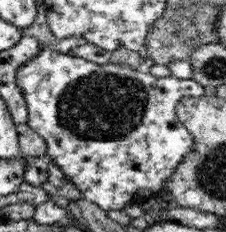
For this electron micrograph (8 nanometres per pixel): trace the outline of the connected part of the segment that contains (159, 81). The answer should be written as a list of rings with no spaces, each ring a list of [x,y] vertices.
[[[54,46],[50,47],[50,49],[44,47],[44,50],[35,59],[31,59],[27,65],[21,65],[21,69],[17,69],[17,85],[20,87],[27,104],[28,120],[26,123],[47,142],[47,153],[51,157],[52,163],[63,171],[67,179],[75,184],[75,187],[80,189],[83,198],[92,201],[107,212],[111,211],[111,209],[122,210],[125,205],[131,202],[143,200],[143,203],[145,203],[145,199],[153,197],[155,193],[160,193],[165,189],[165,185],[171,179],[171,175],[179,167],[179,163],[195,149],[196,137],[192,135],[190,129],[187,129],[178,120],[175,109],[175,105],[182,97],[201,98],[205,95],[205,88],[193,79],[177,78],[175,76],[157,78],[150,73],[140,73],[140,71],[130,69],[127,66],[115,64],[98,65],[81,57],[63,54],[57,46]]]

